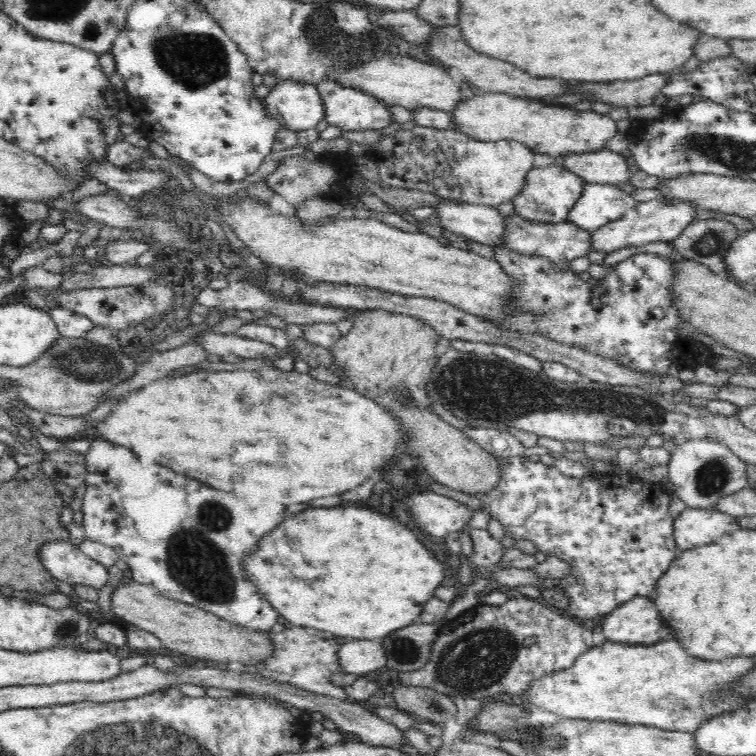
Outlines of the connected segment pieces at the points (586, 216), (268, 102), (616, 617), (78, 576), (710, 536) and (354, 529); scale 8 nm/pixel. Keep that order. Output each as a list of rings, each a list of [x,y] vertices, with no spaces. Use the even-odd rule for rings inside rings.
[[[584,183],[581,198],[573,205],[567,221],[590,234],[604,224],[620,220],[637,204],[617,185]]]
[[[296,80],[278,81],[268,95],[261,99],[260,107],[264,109],[264,114],[276,119],[278,125],[296,132],[314,129],[324,116],[316,85]]]
[[[636,597],[618,606],[602,620],[602,634],[610,643],[656,644],[666,640],[668,628],[656,616],[653,599]]]
[[[73,542],[48,543],[43,548],[44,566],[60,582],[102,590],[110,584],[108,567],[86,556]]]
[[[686,508],[674,524],[675,541],[684,551],[710,544],[720,537],[744,529],[739,517],[716,508]]]
[[[340,506],[310,508],[290,520],[284,520],[284,524],[280,524],[280,528],[264,540],[264,548],[250,557],[247,568],[251,578],[259,585],[260,592],[276,604],[278,612],[286,616],[292,625],[312,626],[349,640],[381,640],[400,628],[418,622],[426,604],[436,596],[436,590],[446,578],[446,566],[442,560],[418,540],[410,526],[376,510],[342,510]]]

